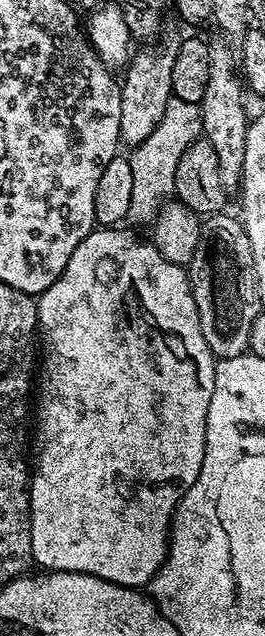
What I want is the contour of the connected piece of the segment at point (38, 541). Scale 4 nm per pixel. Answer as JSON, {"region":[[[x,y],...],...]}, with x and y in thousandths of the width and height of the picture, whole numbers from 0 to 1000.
{"region":[[[396,357],[385,360],[347,360],[343,365],[313,374],[306,385],[291,385],[291,392],[275,392],[275,404],[260,404],[260,417],[245,417],[245,423],[230,429],[230,436],[215,442],[200,442],[200,448],[185,448],[185,454],[170,454],[158,464],[143,465],[147,478],[147,513],[143,525],[155,528],[155,558],[162,552],[162,579],[143,579],[140,583],[140,621],[147,615],[147,642],[128,642],[125,646],[125,697],[147,701],[147,717],[128,717],[125,739],[109,747],[109,770],[117,774],[117,877],[136,887],[147,885],[151,893],[189,898],[287,898],[291,901],[321,901],[347,904],[370,910],[392,910],[415,917],[438,917],[460,923],[506,923],[540,926],[566,918],[570,910],[608,895],[608,888],[630,881],[630,857],[638,852],[638,830],[645,825],[645,813],[660,807],[660,796],[683,788],[683,781],[713,769],[713,763],[728,763],[728,756],[743,756],[743,744],[758,744],[758,731],[774,719],[774,681],[781,679],[781,651],[789,649],[789,631],[804,624],[804,605],[811,604],[811,557],[789,549],[789,542],[774,536],[774,524],[758,524],[758,505],[743,492],[743,480],[736,478],[736,461],[721,450],[721,443],[706,440],[706,428],[679,415],[638,410],[623,404],[608,404],[608,398],[592,393],[581,381],[555,379],[536,382],[532,377],[509,376],[509,369],[494,363],[464,363],[449,357]]]}

